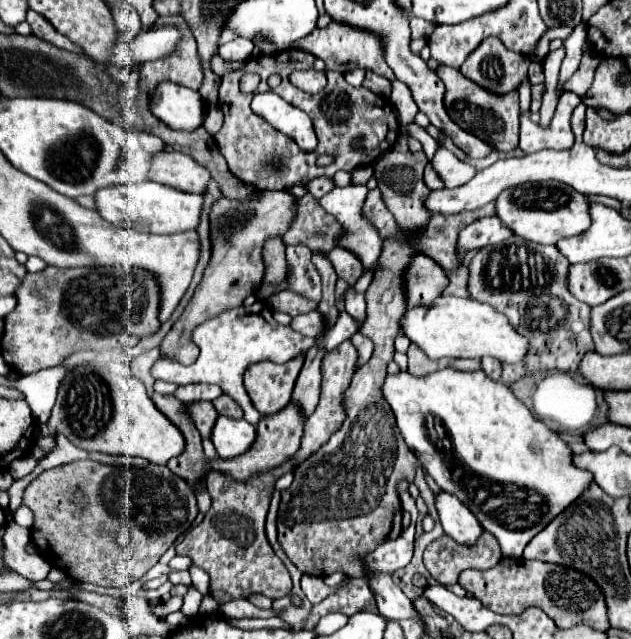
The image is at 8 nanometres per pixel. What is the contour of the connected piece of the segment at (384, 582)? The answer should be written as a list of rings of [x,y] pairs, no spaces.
[[[408,491],[400,495],[400,502],[402,510],[408,511],[411,514],[411,524],[408,529],[404,529],[400,533],[400,537],[392,539],[392,541],[384,541],[380,547],[376,547],[376,551],[372,551],[370,555],[364,555],[362,557],[362,567],[364,567],[364,577],[368,579],[368,585],[374,593],[374,599],[376,599],[376,605],[380,609],[380,615],[388,617],[390,621],[396,621],[396,619],[408,619],[408,617],[418,617],[420,615],[416,613],[416,609],[412,607],[412,601],[402,593],[402,589],[392,581],[392,573],[396,569],[402,569],[410,563],[412,559],[412,551],[414,551],[415,544],[415,527],[416,520],[418,518],[418,510],[416,507],[415,500],[411,497]]]

